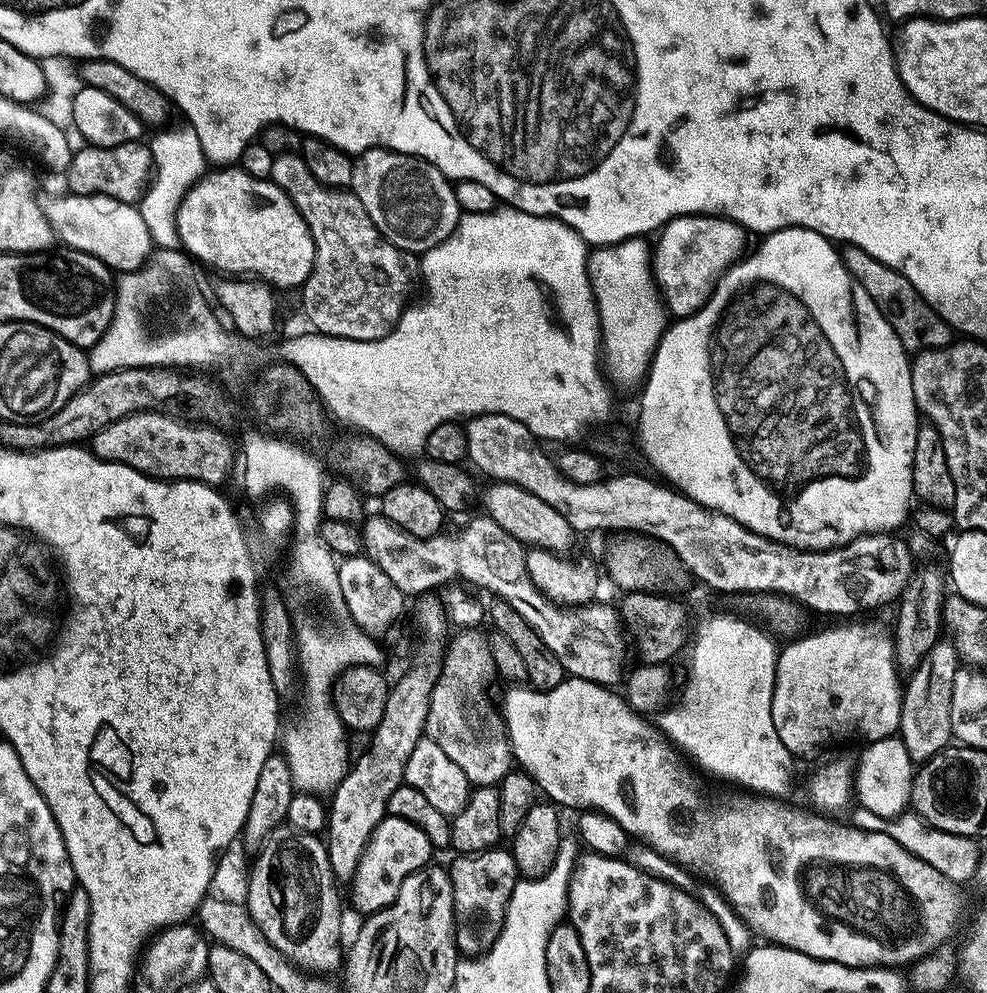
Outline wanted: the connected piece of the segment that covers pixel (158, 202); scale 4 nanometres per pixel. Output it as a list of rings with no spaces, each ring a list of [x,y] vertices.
[[[167,126],[161,127],[159,130],[161,132],[156,132],[152,136],[152,144],[150,143],[150,153],[151,153],[151,165],[154,169],[150,176],[150,183],[143,196],[140,197],[138,201],[138,207],[140,213],[142,214],[142,219],[146,222],[146,229],[149,230],[149,234],[152,236],[152,243],[157,249],[177,249],[180,245],[180,239],[178,238],[178,232],[176,230],[176,211],[180,208],[181,202],[184,200],[186,193],[190,191],[191,188],[195,186],[200,177],[205,175],[206,172],[206,161],[204,159],[204,151],[202,150],[202,142],[198,138],[198,134],[195,132],[191,126],[183,126],[184,128],[166,128]]]

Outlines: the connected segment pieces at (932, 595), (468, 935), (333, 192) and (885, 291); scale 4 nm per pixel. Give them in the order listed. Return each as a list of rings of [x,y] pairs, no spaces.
[[[924,564],[915,569],[906,582],[904,591],[898,597],[900,609],[896,612],[896,632],[894,647],[897,665],[910,674],[919,666],[920,660],[941,639],[940,628],[944,619],[944,601],[946,599],[946,572],[936,564]]]
[[[497,846],[486,852],[460,854],[450,864],[456,910],[456,946],[461,953],[475,956],[495,941],[503,925],[504,915],[517,881],[516,859],[511,851]]]
[[[301,155],[275,157],[270,178],[292,199],[316,244],[312,273],[304,279],[299,293],[305,318],[322,336],[337,336],[340,340],[383,340],[406,307],[404,291],[411,286],[412,276],[414,280],[413,269],[412,272],[408,269],[409,257],[381,236],[374,222],[370,222],[370,214],[366,214],[362,202],[358,202],[351,190],[337,190],[320,184],[318,178],[310,174]]]
[[[845,247],[842,255],[848,273],[860,283],[862,290],[866,290],[866,294],[870,294],[878,310],[882,310],[886,322],[890,322],[894,334],[898,334],[898,342],[902,342],[902,346],[909,354],[930,352],[946,348],[953,343],[953,328],[921,298],[918,290],[914,290],[914,286],[901,272],[887,268],[861,248]]]

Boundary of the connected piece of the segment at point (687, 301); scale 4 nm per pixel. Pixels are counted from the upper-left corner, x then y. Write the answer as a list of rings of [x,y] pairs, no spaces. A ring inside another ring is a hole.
[[[673,216],[659,229],[650,252],[652,275],[665,309],[673,317],[692,316],[708,301],[720,273],[745,251],[744,236],[741,224],[723,216]]]

